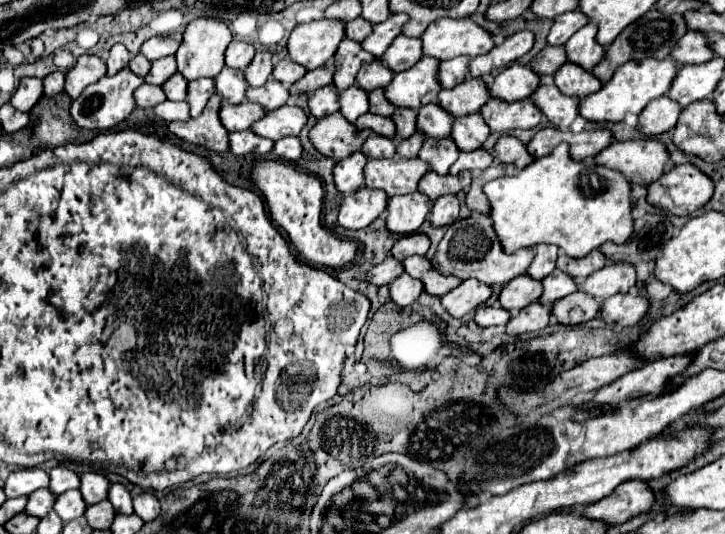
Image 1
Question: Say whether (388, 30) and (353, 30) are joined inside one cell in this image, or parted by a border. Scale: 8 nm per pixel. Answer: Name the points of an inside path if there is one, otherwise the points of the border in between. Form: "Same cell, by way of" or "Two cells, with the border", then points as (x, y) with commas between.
Two cells, with the border (360, 43), (364, 41), (364, 38), (367, 38), (372, 33), (373, 25)

